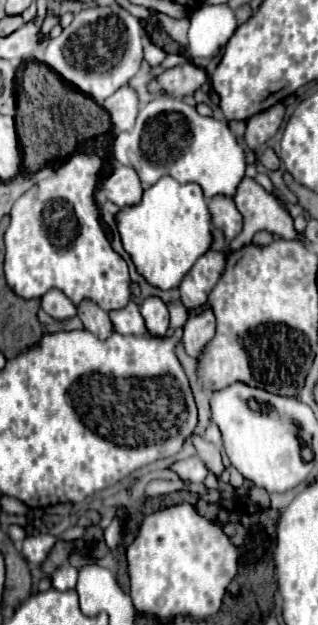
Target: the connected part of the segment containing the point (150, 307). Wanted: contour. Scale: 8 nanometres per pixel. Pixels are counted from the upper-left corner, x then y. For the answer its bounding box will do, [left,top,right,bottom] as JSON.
[140,297,170,337]

